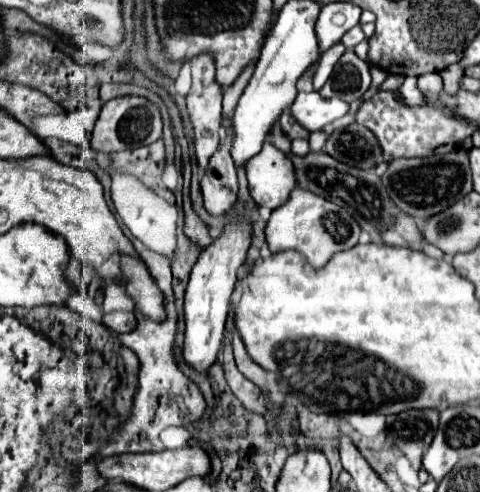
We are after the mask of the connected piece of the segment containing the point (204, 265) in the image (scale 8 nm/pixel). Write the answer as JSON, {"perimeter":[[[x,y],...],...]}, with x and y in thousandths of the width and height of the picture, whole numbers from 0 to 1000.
{"perimeter":[[[479,439],[458,488],[442,492],[413,524],[400,545],[396,573],[383,598],[383,736],[413,760],[433,760],[438,744],[454,736],[458,699],[471,671],[471,646],[479,630],[479,602],[488,593],[496,549],[513,528],[513,508],[521,500],[521,455],[496,439]]]}

